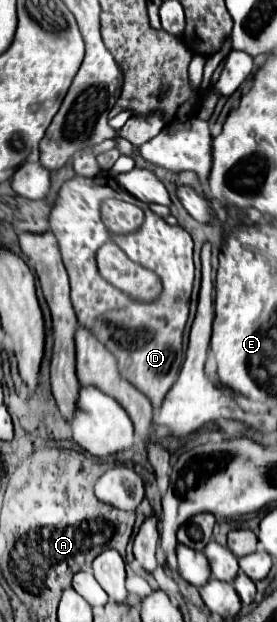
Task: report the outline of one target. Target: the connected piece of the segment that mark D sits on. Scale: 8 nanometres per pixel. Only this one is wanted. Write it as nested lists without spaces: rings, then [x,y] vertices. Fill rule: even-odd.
[[[99,174],[95,178],[75,176],[67,180],[51,210],[51,232],[59,242],[61,258],[71,280],[71,302],[81,326],[91,330],[99,342],[117,358],[119,374],[141,390],[157,408],[167,390],[179,376],[185,354],[181,346],[183,330],[189,316],[189,298],[193,290],[193,240],[181,226],[169,226],[163,218],[155,216],[147,204],[123,190],[115,178]],[[105,198],[119,198],[137,204],[145,210],[145,222],[137,232],[113,236],[115,244],[137,264],[153,270],[161,284],[161,296],[155,302],[139,302],[129,294],[105,284],[97,270],[95,254],[105,244],[105,224],[101,220],[101,204]],[[115,330],[151,330],[151,332],[115,332]]]

